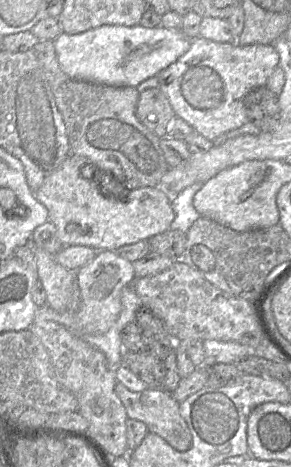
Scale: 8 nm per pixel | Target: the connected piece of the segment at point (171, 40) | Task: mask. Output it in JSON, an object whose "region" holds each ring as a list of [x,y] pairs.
{"region":[[[103,25],[79,34],[62,32],[54,41],[60,68],[76,80],[108,86],[137,87],[176,62],[190,48],[191,39],[182,30],[162,26]]]}

